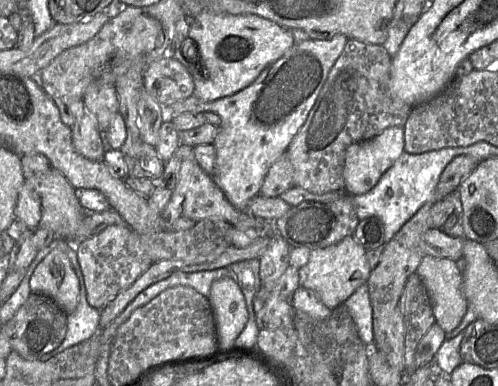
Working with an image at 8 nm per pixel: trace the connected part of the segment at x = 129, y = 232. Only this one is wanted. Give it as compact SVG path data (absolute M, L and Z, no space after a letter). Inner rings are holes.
M124 223L111 225L93 237L77 241L76 250L87 301L98 310L130 287L153 264L139 235Z

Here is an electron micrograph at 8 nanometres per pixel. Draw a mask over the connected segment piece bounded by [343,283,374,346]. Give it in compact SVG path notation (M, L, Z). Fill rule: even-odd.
M363 284L343 303L350 314L361 341L366 346L374 346L372 306L367 284Z

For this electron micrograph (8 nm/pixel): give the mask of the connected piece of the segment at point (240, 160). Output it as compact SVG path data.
M337 34L328 40L295 43L249 86L231 96L210 102L191 96L165 107L167 119L183 112L213 112L221 118L212 144L216 152L212 178L236 209L246 210L250 200L260 193L268 169L286 154L347 41L345 35Z

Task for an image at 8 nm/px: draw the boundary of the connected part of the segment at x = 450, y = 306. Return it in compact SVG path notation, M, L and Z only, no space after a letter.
M424 255L416 273L430 296L435 323L445 333L450 333L460 324L468 309L457 261Z

